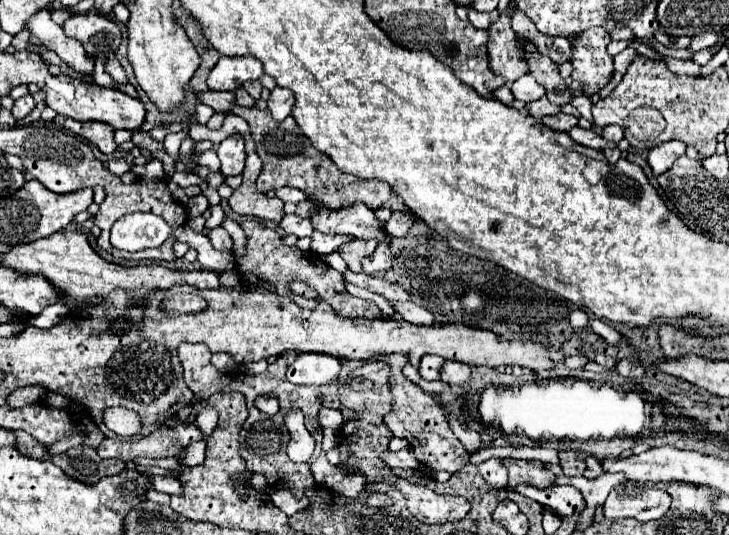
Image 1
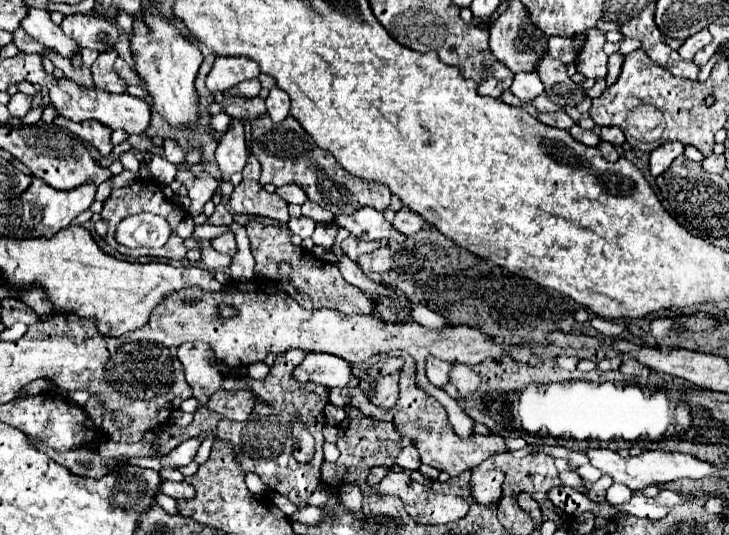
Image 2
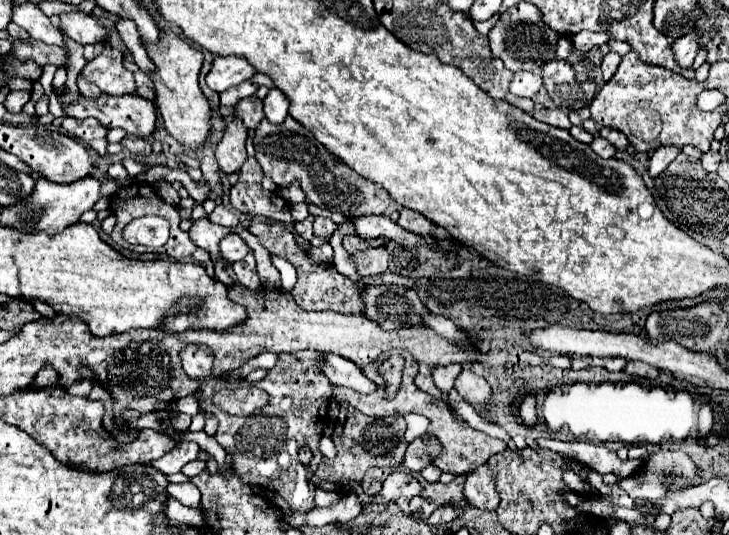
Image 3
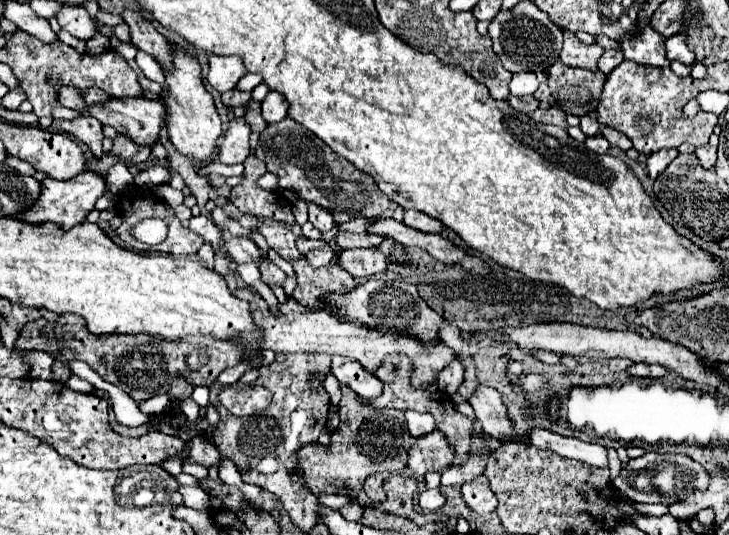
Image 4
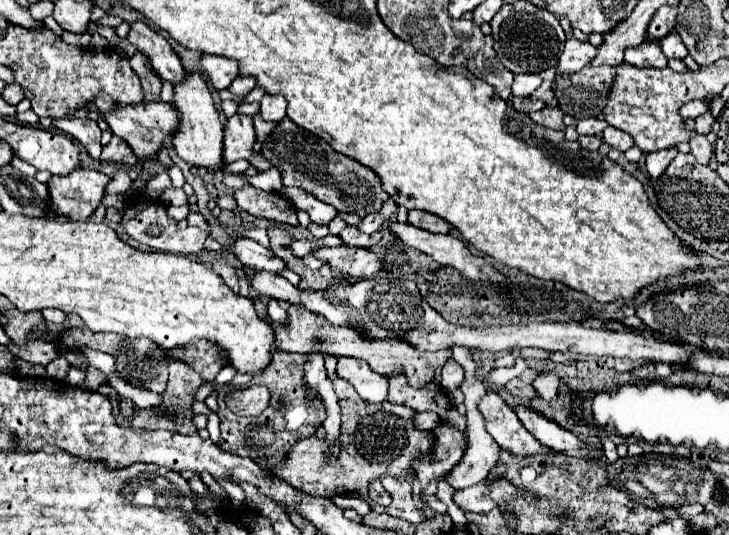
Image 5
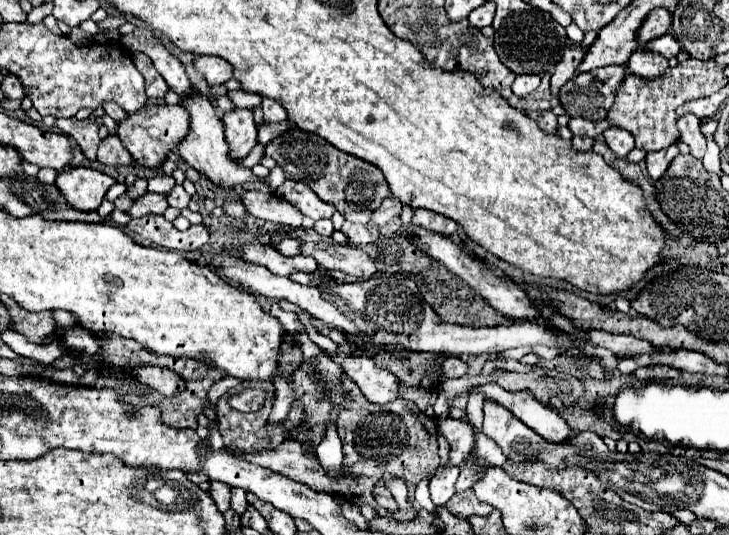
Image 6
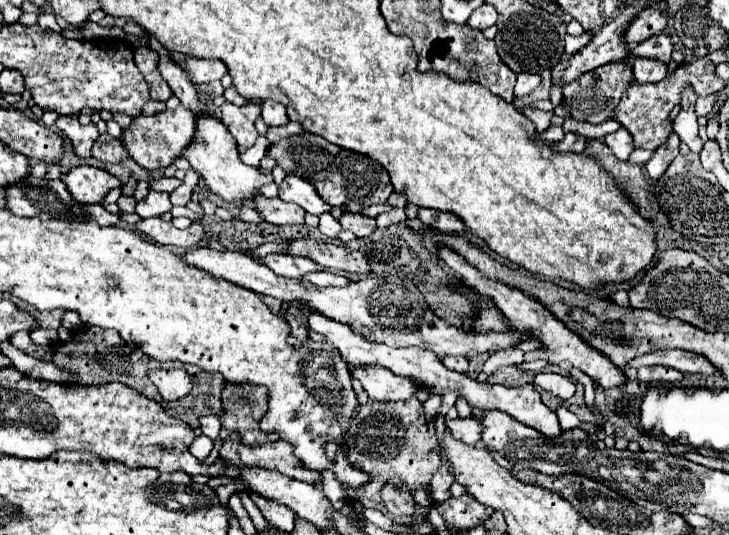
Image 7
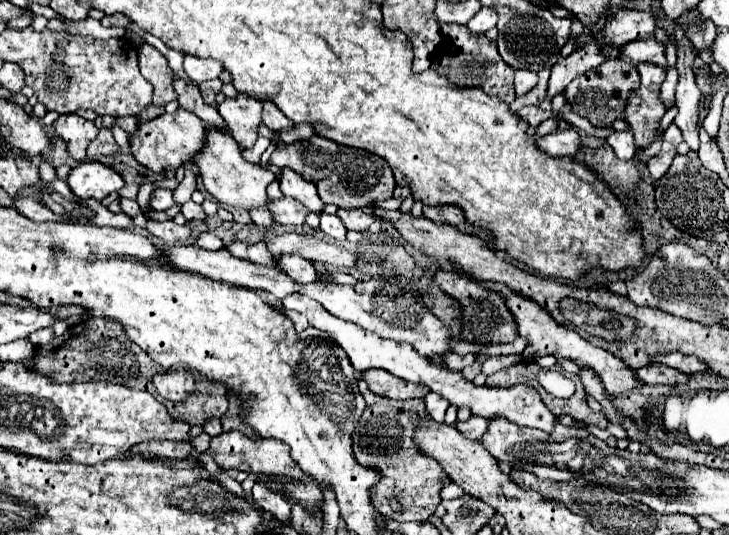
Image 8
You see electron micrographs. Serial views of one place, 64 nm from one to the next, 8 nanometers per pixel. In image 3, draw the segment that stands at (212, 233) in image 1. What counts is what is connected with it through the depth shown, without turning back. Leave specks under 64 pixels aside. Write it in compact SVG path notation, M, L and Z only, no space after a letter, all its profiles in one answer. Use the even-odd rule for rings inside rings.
M228 234L226 238L220 240L220 254L224 256L226 262L236 262L248 254L248 246L238 234Z

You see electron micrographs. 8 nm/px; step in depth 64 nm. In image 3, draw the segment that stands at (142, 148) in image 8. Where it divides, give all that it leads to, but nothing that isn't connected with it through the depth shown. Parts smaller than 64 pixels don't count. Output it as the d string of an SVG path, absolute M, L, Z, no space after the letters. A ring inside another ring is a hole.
M102 94L100 98L78 98L76 102L64 106L62 110L78 120L96 118L106 128L122 128L126 134L148 138L156 128L156 106L150 100L144 100L134 94L110 96Z

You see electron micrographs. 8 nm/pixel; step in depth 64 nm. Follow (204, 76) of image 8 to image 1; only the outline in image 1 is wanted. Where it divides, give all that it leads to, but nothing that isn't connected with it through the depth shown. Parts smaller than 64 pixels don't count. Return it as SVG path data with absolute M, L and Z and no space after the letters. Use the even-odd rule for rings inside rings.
M222 56L208 76L210 90L236 90L248 80L258 80L264 74L262 62L254 56Z

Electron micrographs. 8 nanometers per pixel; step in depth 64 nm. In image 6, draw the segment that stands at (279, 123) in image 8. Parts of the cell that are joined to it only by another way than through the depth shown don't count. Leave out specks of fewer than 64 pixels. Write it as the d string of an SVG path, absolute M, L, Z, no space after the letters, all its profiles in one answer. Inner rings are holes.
M272 98L262 100L262 110L264 110L264 120L266 122L284 122L288 118L284 106L280 102L272 100Z

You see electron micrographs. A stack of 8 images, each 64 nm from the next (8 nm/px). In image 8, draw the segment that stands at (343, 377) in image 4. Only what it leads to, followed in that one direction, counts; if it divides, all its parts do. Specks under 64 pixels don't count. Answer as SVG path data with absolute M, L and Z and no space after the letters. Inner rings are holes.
M372 368L362 372L362 380L368 384L370 392L394 400L410 400L410 398L424 398L430 390L424 386L418 386L414 382L406 382L402 378L392 376L390 372L382 368Z

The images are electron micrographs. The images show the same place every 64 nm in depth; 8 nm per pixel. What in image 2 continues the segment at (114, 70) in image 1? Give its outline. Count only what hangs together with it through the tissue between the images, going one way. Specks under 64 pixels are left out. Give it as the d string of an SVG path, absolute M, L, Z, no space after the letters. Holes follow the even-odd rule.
M118 58L118 60L114 62L114 70L118 70L118 76L120 76L124 82L128 82L128 84L142 84L142 80L134 74L134 68L130 68L122 58Z

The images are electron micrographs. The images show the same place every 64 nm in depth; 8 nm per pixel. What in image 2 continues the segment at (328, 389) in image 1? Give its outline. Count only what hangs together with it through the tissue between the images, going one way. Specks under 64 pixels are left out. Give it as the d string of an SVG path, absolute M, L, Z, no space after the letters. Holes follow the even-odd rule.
M394 354L394 356L402 356L404 365L400 372L400 380L398 380L398 388L400 388L400 398L396 402L396 406L392 410L384 410L384 408L376 408L368 402L368 394L362 392L360 388L330 388L328 390L328 404L332 406L340 406L344 408L348 402L352 402L352 406L358 406L364 414L378 418L378 420L386 420L392 422L394 428L402 434L408 436L412 440L412 444L418 448L420 452L420 462L422 464L430 464L432 468L440 470L440 472L448 472L450 476L458 476L468 468L478 466L480 462L484 462L486 458L494 456L496 452L506 452L506 444L502 436L496 434L474 434L470 440L460 438L456 432L444 432L448 428L448 416L446 410L440 402L436 402L436 398L428 396L422 388L416 386L416 365L415 361L408 354Z

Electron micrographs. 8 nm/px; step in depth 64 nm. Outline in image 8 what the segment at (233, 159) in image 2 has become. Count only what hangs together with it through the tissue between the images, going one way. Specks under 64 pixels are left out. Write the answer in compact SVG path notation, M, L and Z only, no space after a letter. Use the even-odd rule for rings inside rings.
M246 96L238 98L226 98L222 104L218 104L218 112L224 118L232 138L238 142L240 148L252 148L258 138L258 124L262 114L262 102Z

